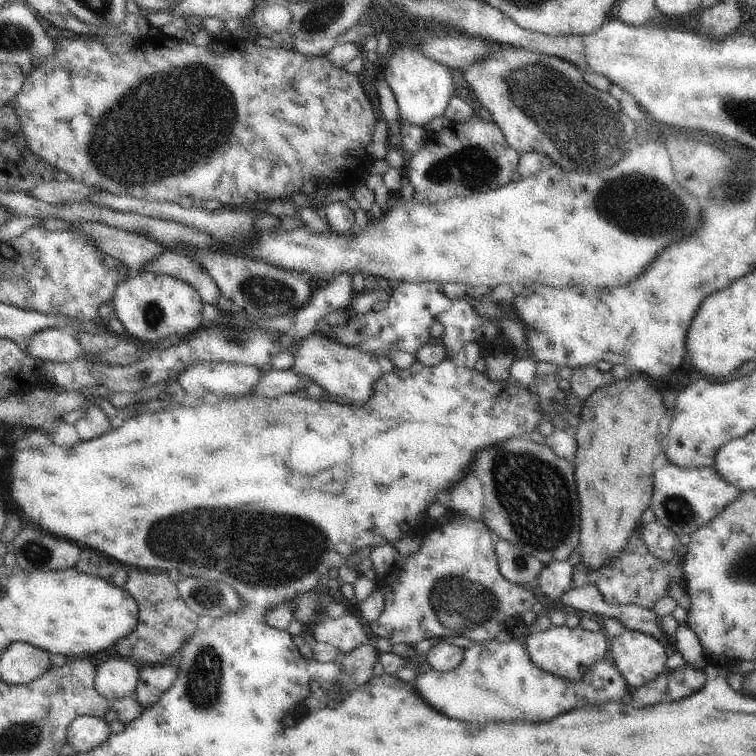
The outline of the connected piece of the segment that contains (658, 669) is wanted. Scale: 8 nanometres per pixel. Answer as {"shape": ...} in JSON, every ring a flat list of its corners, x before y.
{"shape":[[626,630,620,636,610,639,609,650,612,655,611,658,614,660,614,666,634,689,652,682,672,662,666,654,666,645,653,636,636,631]]}

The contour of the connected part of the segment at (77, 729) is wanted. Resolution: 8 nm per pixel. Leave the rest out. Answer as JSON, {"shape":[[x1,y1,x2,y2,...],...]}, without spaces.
{"shape":[[80,715,72,721,67,732,67,743,75,748,77,753,87,753,112,735,109,722,104,717]]}

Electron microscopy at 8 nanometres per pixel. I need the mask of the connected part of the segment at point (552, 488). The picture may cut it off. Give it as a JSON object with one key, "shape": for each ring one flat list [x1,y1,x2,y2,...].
{"shape":[[530,438,510,440,502,446,488,448,478,456,474,468,470,468,466,480,452,488,452,508,466,517,477,520,490,529,495,538,506,539,524,554,535,556,543,565,552,561,570,561,570,556,580,540,580,504,574,478,574,466,568,460,558,458,546,444,538,444]]}

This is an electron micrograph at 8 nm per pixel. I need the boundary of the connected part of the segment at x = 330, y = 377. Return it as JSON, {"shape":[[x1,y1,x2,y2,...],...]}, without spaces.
{"shape":[[326,326,318,327,311,334,300,340,294,350,294,364,290,370,320,385,332,396,347,396,354,402,366,402,373,384,386,373,391,373,395,365,389,357,362,352,342,344,331,335]]}

